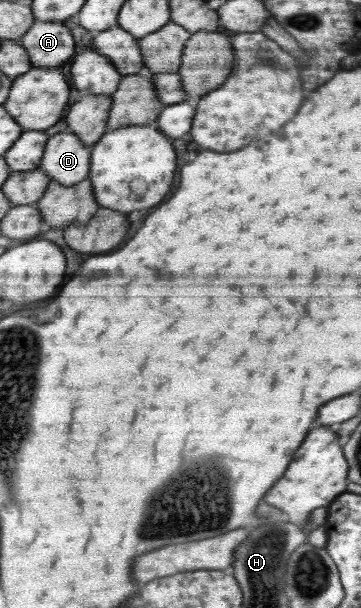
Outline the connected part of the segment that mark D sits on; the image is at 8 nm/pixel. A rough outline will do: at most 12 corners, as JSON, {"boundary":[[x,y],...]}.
{"boundary":[[48,138],[39,169],[62,185],[89,177],[92,146]]}

